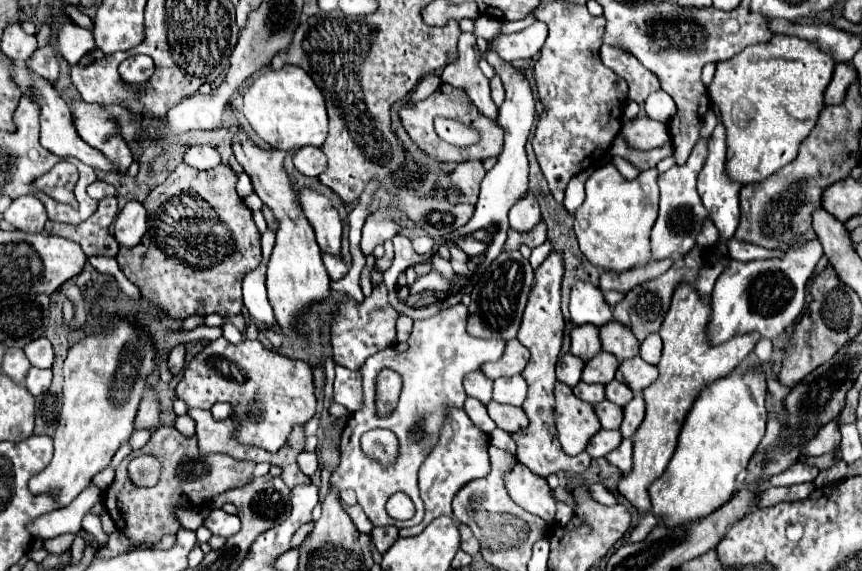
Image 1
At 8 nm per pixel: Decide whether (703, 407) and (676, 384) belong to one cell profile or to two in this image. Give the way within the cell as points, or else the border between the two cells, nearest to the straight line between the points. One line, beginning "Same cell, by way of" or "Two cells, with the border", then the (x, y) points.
Two cells, with the border (674, 453), (685, 418), (700, 391), (707, 384), (728, 375), (728, 373), (731, 373), (731, 370), (739, 366)

